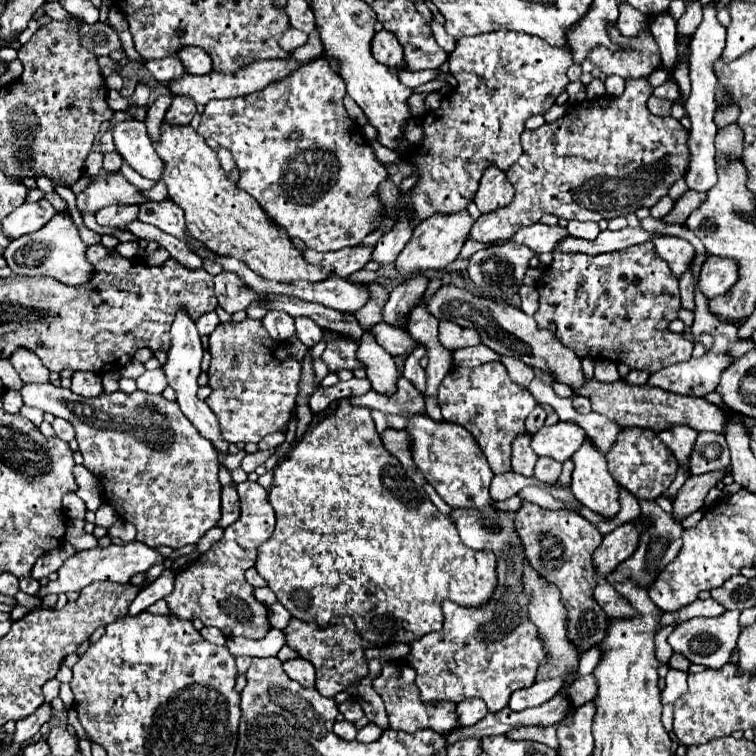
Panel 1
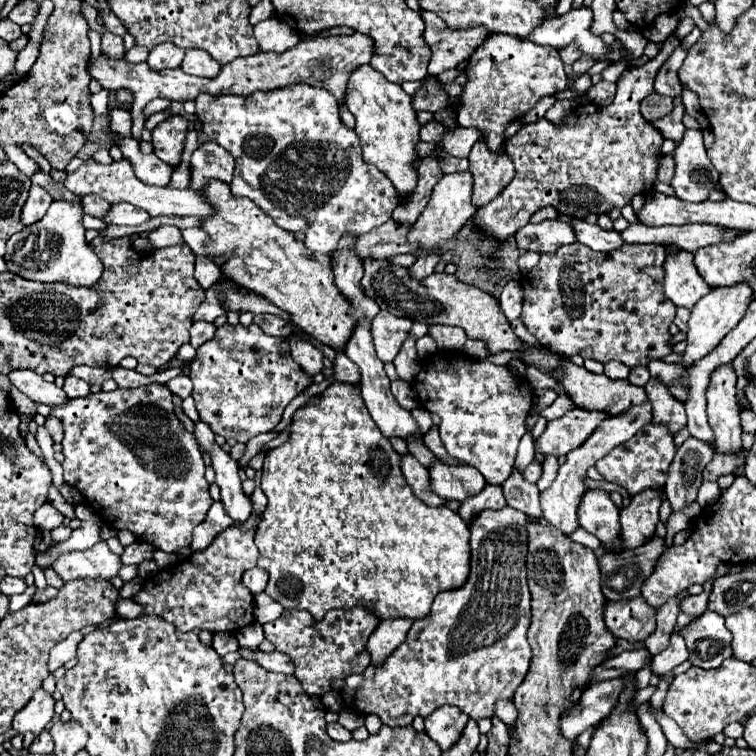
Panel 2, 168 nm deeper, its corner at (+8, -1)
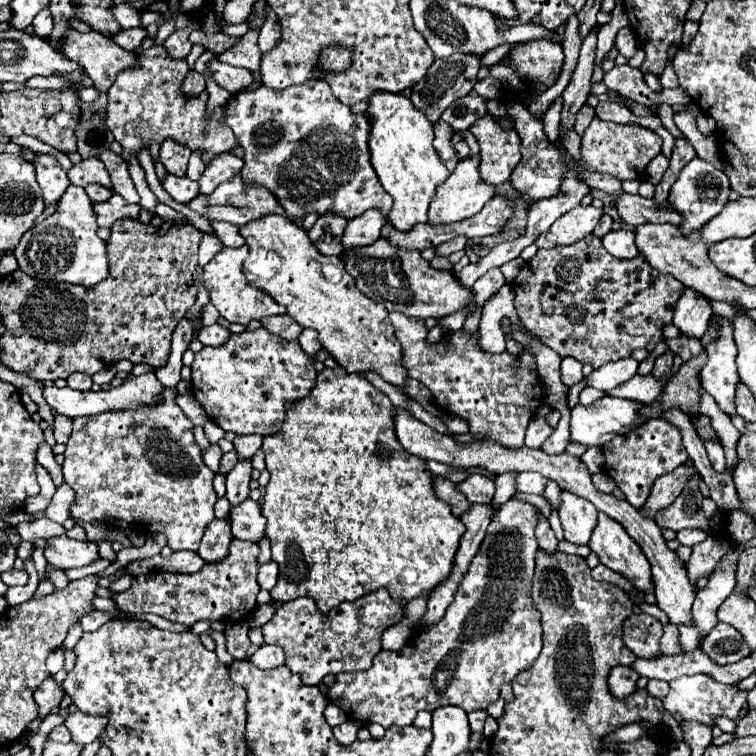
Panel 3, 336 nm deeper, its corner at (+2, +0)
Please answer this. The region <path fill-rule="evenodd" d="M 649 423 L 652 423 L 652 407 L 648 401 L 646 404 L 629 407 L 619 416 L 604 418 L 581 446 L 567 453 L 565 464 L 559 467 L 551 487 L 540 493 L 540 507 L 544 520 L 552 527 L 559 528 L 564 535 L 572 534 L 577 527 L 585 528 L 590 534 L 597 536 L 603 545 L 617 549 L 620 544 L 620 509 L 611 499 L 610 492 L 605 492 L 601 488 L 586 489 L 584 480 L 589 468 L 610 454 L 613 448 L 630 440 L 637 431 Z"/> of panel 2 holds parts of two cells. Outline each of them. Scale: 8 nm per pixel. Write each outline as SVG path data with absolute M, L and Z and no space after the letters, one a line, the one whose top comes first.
M648 401L646 404L629 407L627 411L619 414L619 416L604 418L599 423L599 427L588 436L581 446L567 453L565 464L559 467L557 477L555 477L551 487L540 493L540 507L544 520L549 522L552 527L559 528L559 531L563 532L564 535L570 535L577 527L580 527L577 508L581 496L586 492L584 480L587 477L587 471L595 466L601 458L610 454L613 448L630 440L637 431L649 423L652 423L652 407Z
M601 488L586 489L577 508L577 517L580 527L597 536L603 545L617 549L620 544L620 509L614 504L609 494L610 492L605 492Z

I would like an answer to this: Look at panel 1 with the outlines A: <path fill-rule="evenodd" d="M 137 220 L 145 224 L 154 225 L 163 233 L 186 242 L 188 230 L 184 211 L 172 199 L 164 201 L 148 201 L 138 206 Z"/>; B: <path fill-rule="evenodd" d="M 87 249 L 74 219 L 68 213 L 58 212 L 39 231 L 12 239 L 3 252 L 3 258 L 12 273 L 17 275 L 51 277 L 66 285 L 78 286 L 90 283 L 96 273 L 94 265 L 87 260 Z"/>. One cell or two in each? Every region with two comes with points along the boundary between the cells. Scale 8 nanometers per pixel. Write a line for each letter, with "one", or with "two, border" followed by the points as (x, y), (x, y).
A: one
B: one

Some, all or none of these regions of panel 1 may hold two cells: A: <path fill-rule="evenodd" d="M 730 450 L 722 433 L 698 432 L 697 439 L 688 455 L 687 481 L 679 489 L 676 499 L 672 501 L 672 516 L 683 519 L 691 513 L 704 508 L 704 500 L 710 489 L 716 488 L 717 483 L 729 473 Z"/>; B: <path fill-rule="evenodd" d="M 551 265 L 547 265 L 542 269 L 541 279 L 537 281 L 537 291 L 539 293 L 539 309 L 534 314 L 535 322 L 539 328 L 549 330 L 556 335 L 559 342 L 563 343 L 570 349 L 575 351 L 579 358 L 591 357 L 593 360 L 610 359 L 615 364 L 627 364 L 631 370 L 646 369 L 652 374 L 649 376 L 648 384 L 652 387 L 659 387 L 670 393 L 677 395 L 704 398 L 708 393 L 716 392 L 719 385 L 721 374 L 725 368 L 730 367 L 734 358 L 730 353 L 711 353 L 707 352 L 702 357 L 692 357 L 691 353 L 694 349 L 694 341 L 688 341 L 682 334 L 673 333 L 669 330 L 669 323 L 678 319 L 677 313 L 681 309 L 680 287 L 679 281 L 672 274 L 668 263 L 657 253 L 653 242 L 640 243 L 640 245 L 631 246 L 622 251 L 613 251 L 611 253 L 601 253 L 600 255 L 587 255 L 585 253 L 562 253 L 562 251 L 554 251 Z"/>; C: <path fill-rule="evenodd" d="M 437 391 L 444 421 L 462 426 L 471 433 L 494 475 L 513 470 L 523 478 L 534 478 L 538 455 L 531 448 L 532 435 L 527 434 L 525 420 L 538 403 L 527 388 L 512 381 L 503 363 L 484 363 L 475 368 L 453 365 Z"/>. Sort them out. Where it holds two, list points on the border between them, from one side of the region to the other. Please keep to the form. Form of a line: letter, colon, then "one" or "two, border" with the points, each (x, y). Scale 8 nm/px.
A: two, border (728, 468), (719, 467), (697, 475), (689, 475)
B: two, border (691, 358), (660, 367), (652, 374)
C: two, border (526, 434), (520, 434), (511, 443), (512, 469)

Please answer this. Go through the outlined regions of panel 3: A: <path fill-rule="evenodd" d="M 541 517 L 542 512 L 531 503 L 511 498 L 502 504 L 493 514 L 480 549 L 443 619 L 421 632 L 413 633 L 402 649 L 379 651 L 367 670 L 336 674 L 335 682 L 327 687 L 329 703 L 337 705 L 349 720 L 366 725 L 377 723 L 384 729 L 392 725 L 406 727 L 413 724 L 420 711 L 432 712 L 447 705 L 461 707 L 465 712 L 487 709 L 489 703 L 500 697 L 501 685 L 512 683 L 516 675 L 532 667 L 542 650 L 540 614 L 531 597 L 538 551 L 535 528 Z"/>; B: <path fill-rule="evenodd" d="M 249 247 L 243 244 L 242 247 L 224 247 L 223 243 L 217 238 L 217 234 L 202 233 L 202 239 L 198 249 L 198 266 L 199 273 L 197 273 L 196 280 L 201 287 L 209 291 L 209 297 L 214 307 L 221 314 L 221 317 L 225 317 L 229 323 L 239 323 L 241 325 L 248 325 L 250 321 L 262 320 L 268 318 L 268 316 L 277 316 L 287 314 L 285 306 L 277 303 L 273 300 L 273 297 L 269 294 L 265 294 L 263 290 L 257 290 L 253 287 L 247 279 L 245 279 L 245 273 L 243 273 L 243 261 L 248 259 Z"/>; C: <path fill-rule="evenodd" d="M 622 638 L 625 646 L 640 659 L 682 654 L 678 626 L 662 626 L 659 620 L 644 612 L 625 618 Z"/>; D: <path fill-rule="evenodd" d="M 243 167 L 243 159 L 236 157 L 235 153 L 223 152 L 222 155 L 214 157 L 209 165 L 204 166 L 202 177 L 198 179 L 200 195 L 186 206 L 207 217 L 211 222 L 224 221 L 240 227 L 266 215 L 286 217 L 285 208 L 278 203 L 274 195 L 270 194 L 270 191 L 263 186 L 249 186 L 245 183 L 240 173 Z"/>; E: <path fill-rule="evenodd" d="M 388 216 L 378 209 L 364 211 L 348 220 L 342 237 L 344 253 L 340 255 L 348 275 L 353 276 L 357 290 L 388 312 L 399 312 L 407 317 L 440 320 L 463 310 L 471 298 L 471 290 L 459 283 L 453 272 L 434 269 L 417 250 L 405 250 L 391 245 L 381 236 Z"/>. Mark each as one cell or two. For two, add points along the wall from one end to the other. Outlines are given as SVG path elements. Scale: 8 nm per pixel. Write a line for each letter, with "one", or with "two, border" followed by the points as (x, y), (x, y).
A: one
B: two, border (223, 245), (212, 257), (200, 269)
C: two, border (663, 626), (659, 639), (661, 654)
D: two, border (239, 172), (223, 181), (211, 194), (200, 195)
E: two, border (381, 237), (368, 245), (353, 246), (350, 249), (344, 250)

